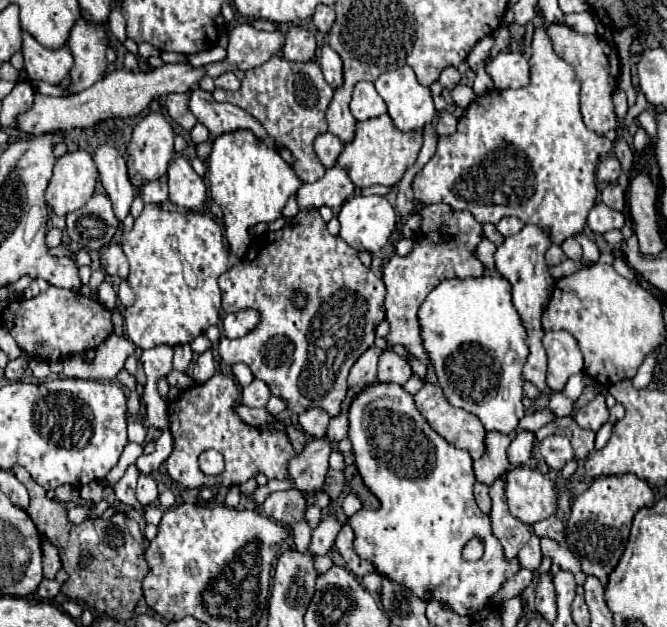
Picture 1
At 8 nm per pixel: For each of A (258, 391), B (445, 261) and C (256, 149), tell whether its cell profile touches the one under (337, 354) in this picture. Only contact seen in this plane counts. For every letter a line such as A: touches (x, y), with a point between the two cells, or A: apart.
A: touches (266, 384)
B: touches (384, 295)
C: touches (247, 248)

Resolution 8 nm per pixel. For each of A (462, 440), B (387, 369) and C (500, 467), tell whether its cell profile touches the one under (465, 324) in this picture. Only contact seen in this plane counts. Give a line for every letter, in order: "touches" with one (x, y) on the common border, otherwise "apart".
A: touches (462, 408)
B: apart
C: touches (501, 433)

